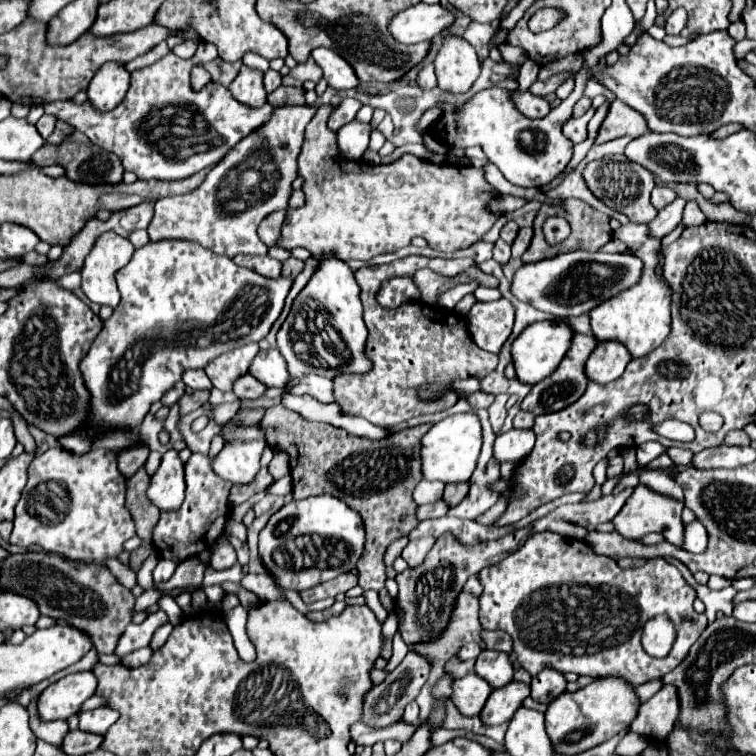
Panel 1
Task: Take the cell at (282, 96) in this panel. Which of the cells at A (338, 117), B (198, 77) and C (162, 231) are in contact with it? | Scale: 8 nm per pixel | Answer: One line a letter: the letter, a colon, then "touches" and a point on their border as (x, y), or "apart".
A: apart
B: apart
C: touches (289, 104)

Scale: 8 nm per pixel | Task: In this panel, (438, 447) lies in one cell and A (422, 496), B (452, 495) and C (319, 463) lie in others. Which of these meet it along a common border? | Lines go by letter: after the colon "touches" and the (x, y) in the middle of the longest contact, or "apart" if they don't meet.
A: touches (434, 480)
B: touches (456, 483)
C: touches (419, 455)

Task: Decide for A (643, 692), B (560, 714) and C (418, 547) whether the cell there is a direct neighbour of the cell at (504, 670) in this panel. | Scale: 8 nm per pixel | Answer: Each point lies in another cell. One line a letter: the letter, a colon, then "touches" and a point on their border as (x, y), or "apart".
A: apart
B: apart
C: apart

